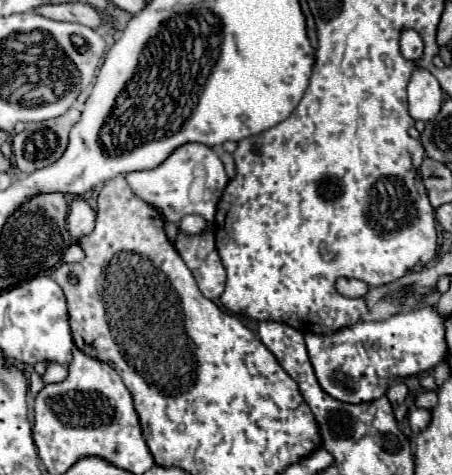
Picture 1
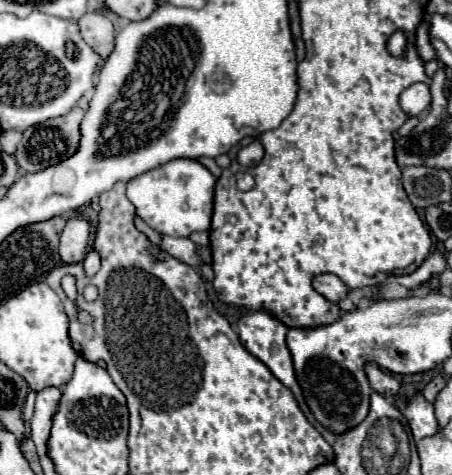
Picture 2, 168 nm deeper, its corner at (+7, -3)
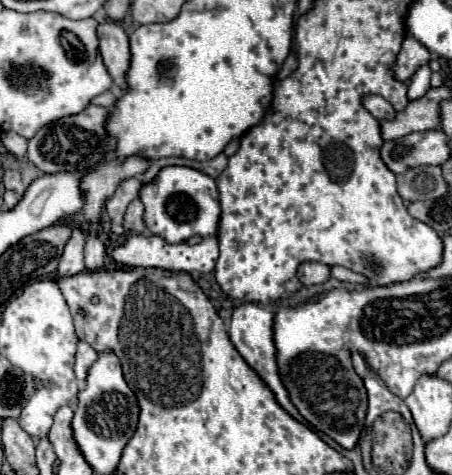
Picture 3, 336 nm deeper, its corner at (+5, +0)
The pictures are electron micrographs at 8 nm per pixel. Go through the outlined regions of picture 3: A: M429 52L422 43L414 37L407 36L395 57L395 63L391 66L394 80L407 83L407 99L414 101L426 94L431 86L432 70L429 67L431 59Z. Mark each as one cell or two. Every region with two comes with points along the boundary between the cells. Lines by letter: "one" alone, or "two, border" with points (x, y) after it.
A: two, border (428, 64), (421, 64), (409, 77), (407, 84)

